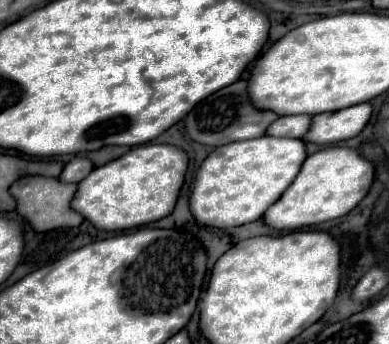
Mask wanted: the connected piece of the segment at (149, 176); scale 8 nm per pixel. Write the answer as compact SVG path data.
M143 144L125 156L95 168L71 200L71 208L105 232L147 226L171 214L187 170L187 154L169 144Z

